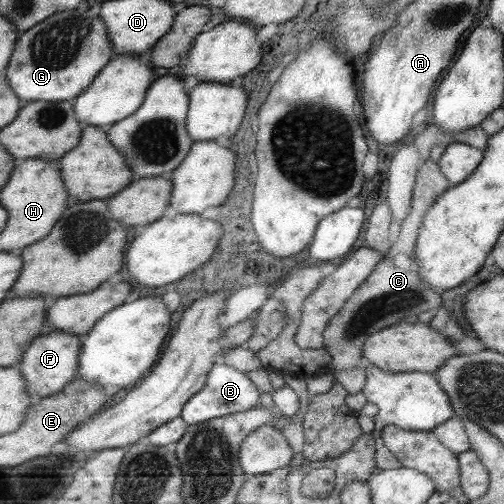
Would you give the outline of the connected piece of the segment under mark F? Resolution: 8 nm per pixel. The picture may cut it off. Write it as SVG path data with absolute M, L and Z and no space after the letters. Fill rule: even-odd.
M60 330L43 331L24 351L21 359L21 373L24 375L27 391L40 396L55 395L69 382L77 377L79 352L81 351L81 337L74 333Z

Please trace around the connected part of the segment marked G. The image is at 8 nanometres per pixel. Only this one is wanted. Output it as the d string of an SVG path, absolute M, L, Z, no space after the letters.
M81 2L74 10L56 12L44 22L35 24L28 32L19 33L16 48L8 67L5 69L8 84L21 99L28 101L72 101L82 94L94 81L94 78L110 63L114 56L112 42L104 22L100 16L94 16L90 12L90 6Z

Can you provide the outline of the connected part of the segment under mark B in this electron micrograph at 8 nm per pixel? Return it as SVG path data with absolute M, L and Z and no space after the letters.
M219 359L208 373L204 388L189 398L183 406L181 417L186 424L196 425L199 422L209 421L211 418L242 412L261 405L258 402L260 393L246 372L236 370Z

